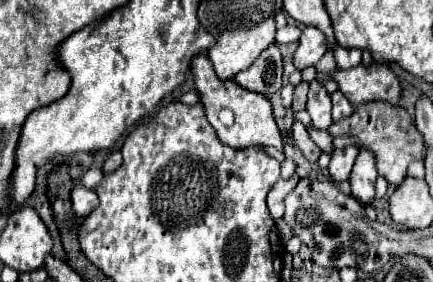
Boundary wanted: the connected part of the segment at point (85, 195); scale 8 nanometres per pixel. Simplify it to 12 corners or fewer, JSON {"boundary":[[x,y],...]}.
{"boundary":[[84,186],[72,190],[72,210],[86,216],[96,208],[98,196]]}

